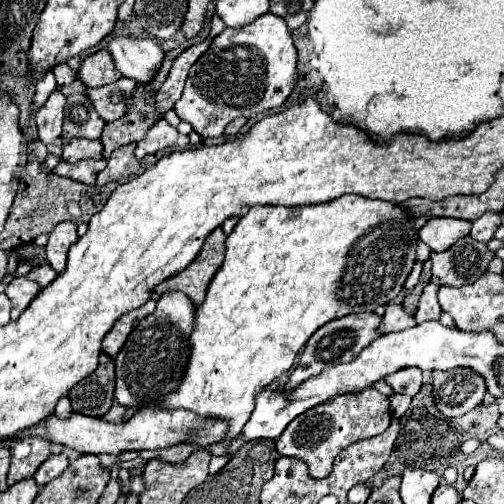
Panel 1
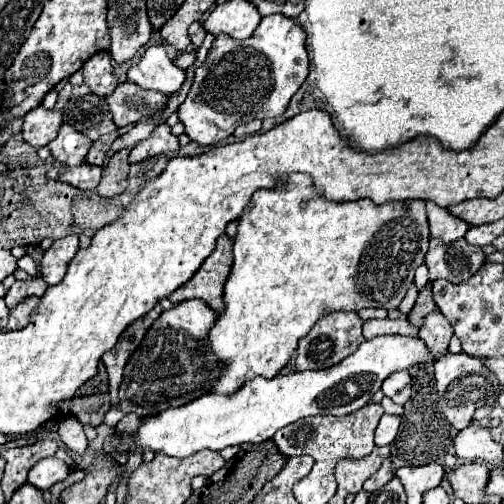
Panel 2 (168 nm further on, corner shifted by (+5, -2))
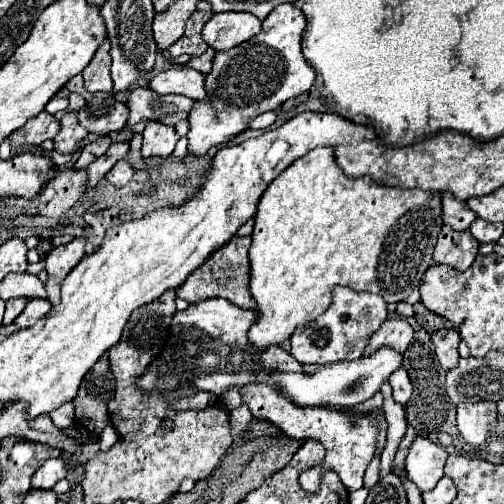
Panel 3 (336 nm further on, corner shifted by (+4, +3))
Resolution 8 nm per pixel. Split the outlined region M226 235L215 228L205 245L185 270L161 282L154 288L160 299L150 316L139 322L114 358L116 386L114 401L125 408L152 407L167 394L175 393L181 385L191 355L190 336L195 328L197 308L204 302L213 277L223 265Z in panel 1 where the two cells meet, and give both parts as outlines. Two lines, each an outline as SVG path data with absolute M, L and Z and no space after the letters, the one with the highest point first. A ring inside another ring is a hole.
M221 227L215 228L205 241L205 245L185 270L172 278L161 282L154 288L157 294L163 295L172 291L186 294L193 304L199 307L205 300L207 290L213 277L223 265L225 258L226 235Z
M179 291L160 296L156 309L139 322L114 358L116 386L114 401L125 408L152 407L181 385L191 355L190 336L195 328L196 304Z

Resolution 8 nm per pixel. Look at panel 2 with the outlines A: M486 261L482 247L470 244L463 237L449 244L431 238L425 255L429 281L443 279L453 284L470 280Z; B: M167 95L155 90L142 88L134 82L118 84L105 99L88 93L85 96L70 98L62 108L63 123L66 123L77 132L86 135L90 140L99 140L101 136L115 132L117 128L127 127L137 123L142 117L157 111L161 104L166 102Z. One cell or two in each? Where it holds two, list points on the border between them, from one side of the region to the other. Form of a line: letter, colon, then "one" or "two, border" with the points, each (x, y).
A: one
B: two, border (105, 99), (109, 114), (117, 127)

